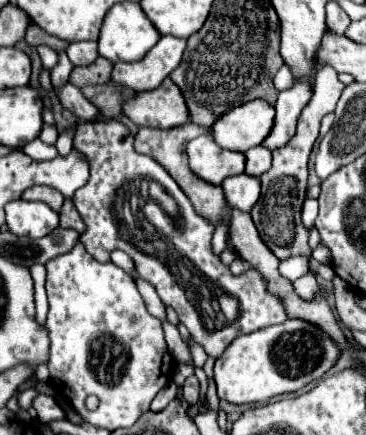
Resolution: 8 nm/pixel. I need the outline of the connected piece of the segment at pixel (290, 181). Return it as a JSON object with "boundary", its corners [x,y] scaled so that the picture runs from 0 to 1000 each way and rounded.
{"boundary":[[[883,152],[872,161],[855,189],[855,221],[817,267],[811,308],[773,340],[746,345],[746,382],[735,386],[735,395],[713,405],[713,460],[702,478],[686,483],[686,497],[708,529],[713,552],[740,570],[740,579],[762,598],[779,598],[806,584],[833,584],[850,593],[850,570],[839,570],[839,529],[822,520],[822,474],[839,437],[839,368],[872,313],[872,290],[883,267],[915,257],[915,239],[937,202],[943,193],[926,189],[921,166],[904,152]]]}

